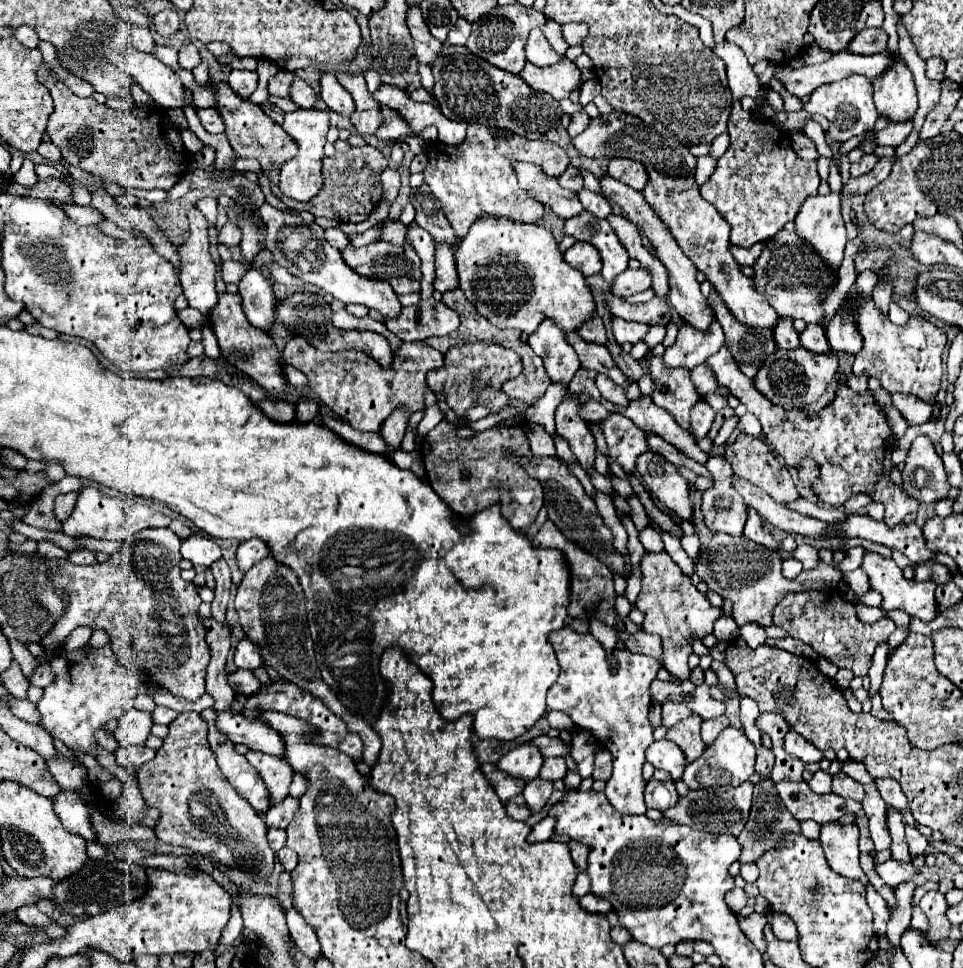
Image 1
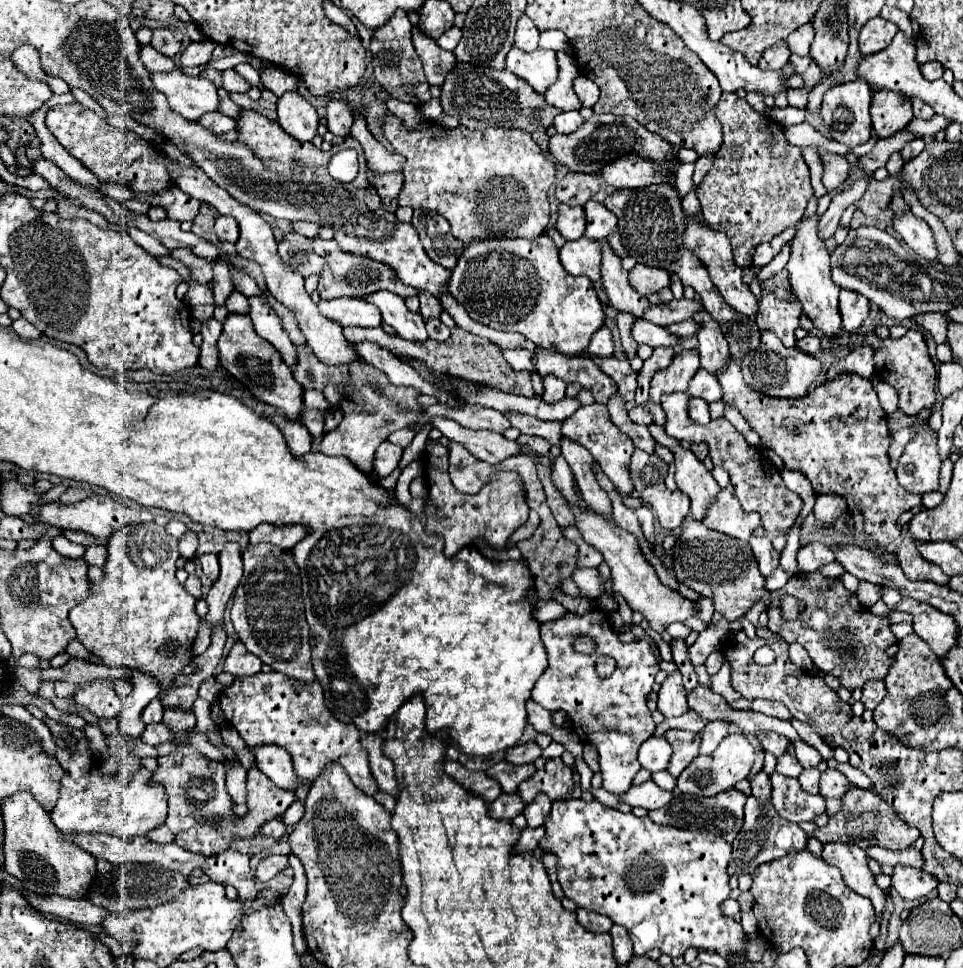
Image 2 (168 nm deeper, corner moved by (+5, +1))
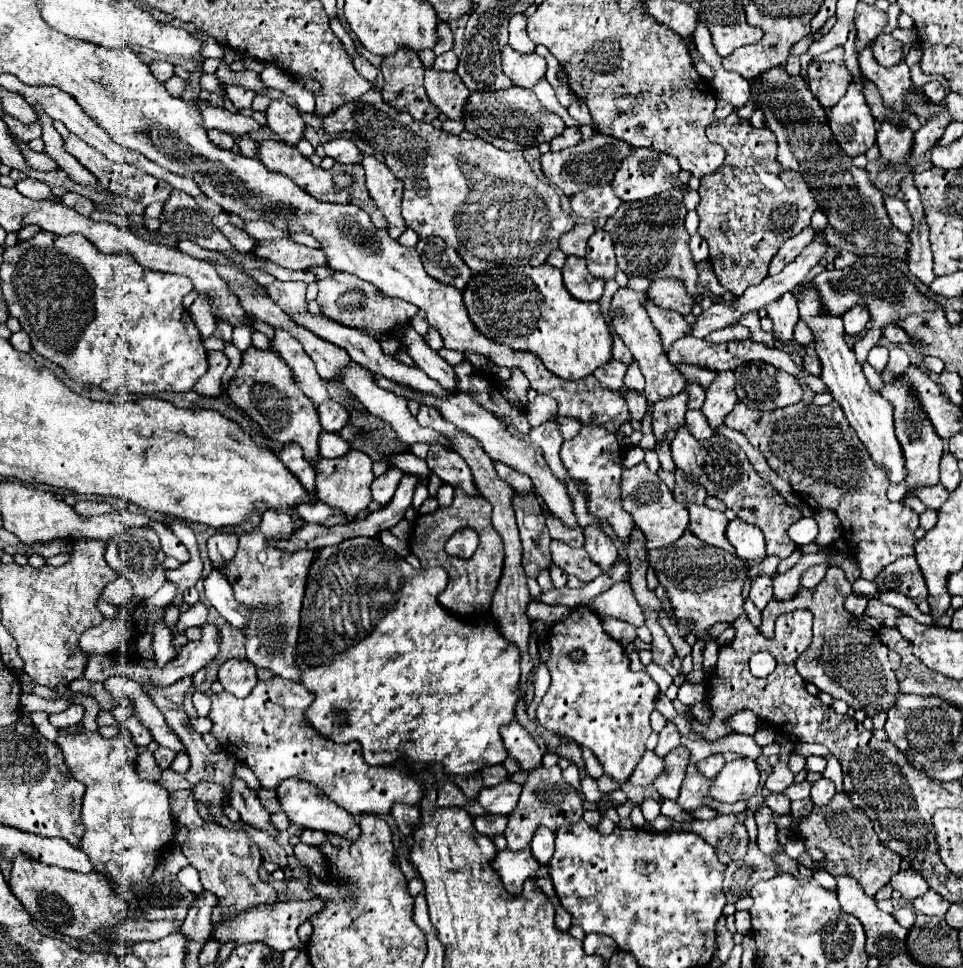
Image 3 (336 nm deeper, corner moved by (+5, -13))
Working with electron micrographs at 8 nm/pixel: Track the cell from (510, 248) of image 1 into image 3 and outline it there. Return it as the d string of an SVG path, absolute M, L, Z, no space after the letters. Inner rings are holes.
M544 262L540 266L522 266L516 274L506 274L504 266L494 266L482 274L470 278L468 288L464 288L464 306L476 330L494 342L506 344L514 350L526 350L544 362L544 366L566 380L580 380L592 374L598 366L606 364L612 358L612 336L600 314L598 302L578 302L574 300L562 284L562 272L552 264Z

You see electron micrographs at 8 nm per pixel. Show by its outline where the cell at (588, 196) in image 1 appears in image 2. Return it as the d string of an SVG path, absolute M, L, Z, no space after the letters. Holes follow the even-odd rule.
M590 200L584 204L586 210L586 238L604 240L616 230L616 216L604 208L604 204Z

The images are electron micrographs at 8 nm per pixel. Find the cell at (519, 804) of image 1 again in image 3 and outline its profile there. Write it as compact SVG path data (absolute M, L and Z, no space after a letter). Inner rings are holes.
M484 814L474 820L474 828L484 836L494 838L498 834L504 834L506 820L508 820L508 816L502 816L502 814Z

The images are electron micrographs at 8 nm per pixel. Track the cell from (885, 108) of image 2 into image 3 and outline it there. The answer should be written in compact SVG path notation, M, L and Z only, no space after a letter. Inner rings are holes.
M880 122L878 140L880 156L892 164L904 164L912 150L912 130L892 122Z

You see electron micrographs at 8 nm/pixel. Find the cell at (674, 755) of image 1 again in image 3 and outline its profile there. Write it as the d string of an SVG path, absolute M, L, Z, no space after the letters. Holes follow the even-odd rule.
M646 752L640 764L636 766L630 782L636 786L648 786L660 776L660 772L664 772L664 758L660 758L654 752Z

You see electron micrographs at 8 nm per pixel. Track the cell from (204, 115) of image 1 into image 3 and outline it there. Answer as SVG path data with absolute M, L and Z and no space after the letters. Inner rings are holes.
M208 130L208 138L214 142L214 146L220 146L224 150L230 150L234 146L234 138L220 130Z

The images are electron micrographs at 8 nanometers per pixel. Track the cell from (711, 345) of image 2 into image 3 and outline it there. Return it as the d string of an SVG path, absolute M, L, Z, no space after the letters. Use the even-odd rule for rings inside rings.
M716 372L716 382L708 386L706 402L702 406L702 412L714 430L724 424L724 418L732 410L736 400L738 398L734 392L734 372Z

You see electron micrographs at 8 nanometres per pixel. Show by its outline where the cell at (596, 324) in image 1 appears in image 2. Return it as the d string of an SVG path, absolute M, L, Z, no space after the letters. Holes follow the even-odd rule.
M600 328L600 332L596 332L592 336L588 352L590 352L590 356L596 356L596 358L612 358L614 356L612 334L608 328Z

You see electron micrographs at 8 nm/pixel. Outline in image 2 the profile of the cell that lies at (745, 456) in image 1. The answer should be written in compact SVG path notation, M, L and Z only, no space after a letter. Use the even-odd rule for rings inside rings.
M682 392L664 396L662 408L666 412L666 432L668 432L668 436L676 438L678 442L682 442L682 440L690 440L690 442L696 442L696 444L706 442L712 464L722 466L730 474L736 498L740 500L740 504L748 512L758 512L762 516L762 528L766 532L790 530L794 520L798 518L798 514L802 510L802 498L798 494L790 492L784 486L778 468L774 468L772 462L764 454L760 454L758 448L750 446L746 442L746 438L726 418L711 420L706 426L692 424L690 416L688 416L688 400L690 400L690 396L682 394Z

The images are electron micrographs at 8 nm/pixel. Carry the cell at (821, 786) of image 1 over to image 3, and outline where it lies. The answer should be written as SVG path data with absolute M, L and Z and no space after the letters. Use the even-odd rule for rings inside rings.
M804 780L800 784L792 784L788 790L784 790L784 794L792 800L804 800L804 798L810 796L810 788L812 788L812 782Z

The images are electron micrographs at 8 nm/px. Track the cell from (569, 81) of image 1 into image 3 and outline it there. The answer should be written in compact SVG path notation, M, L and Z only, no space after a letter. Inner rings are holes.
M510 46L502 48L502 70L504 74L522 88L532 90L546 76L546 60L538 54L518 54Z

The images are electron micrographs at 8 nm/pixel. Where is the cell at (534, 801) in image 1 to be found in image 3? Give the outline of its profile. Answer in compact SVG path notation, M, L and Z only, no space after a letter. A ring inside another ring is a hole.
M538 826L538 830L534 832L534 838L530 842L530 848L542 866L548 864L548 860L554 854L554 832L548 830L546 826Z

